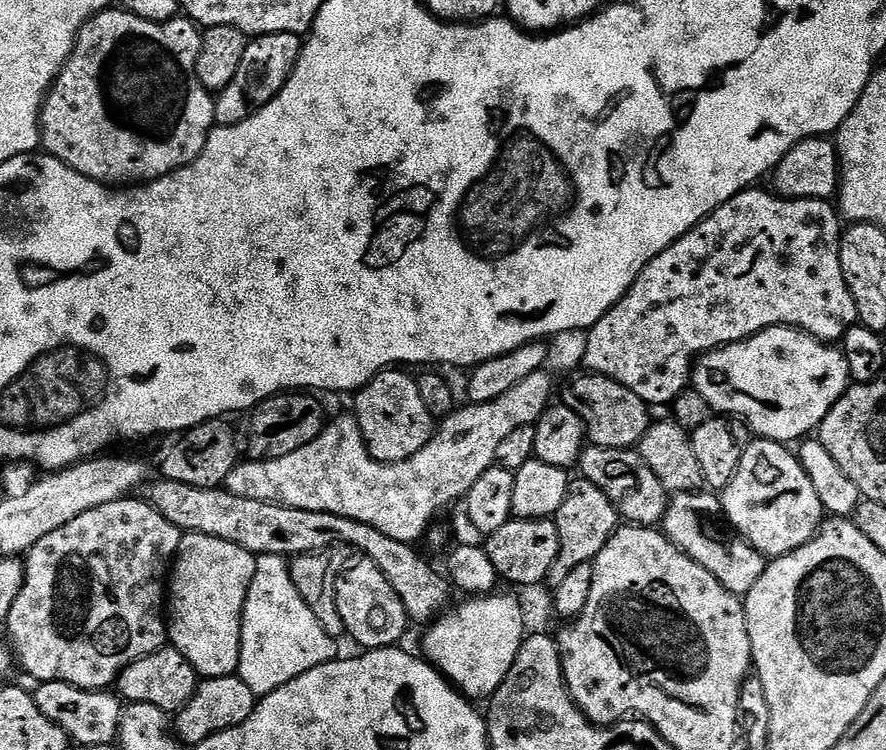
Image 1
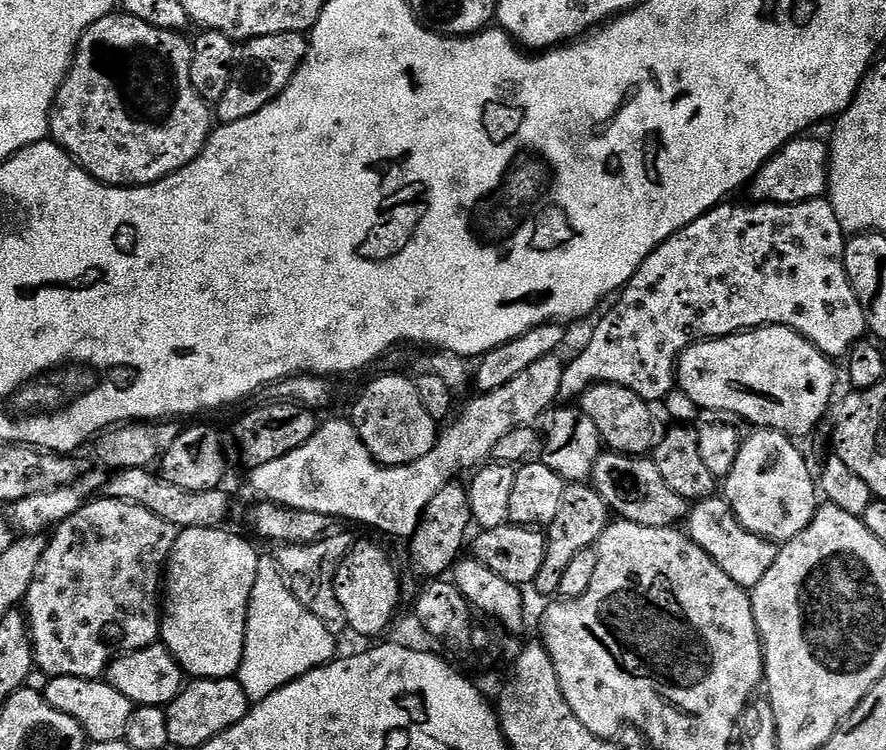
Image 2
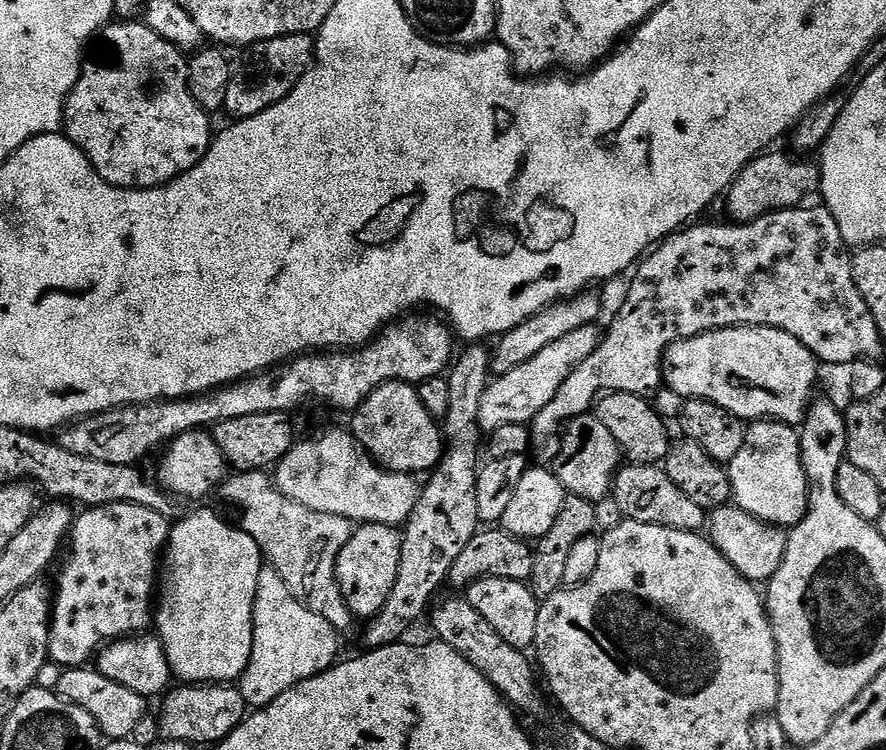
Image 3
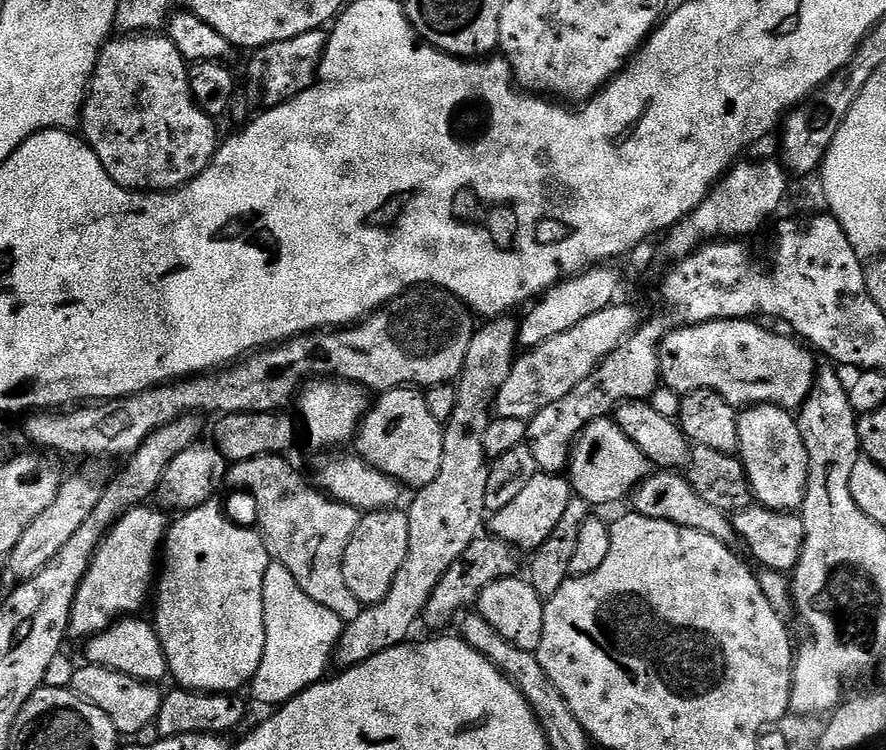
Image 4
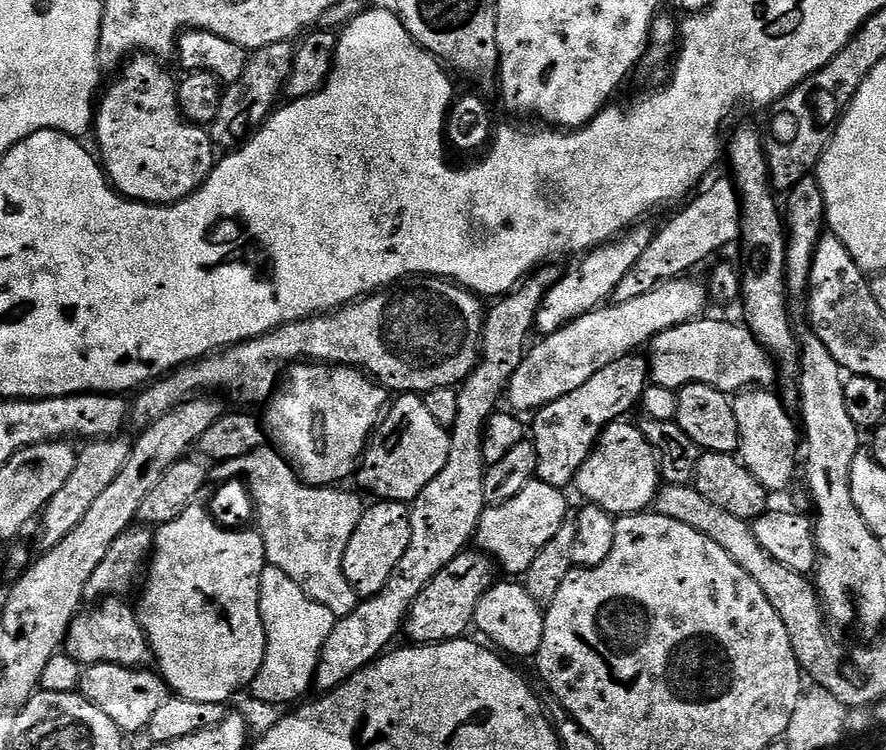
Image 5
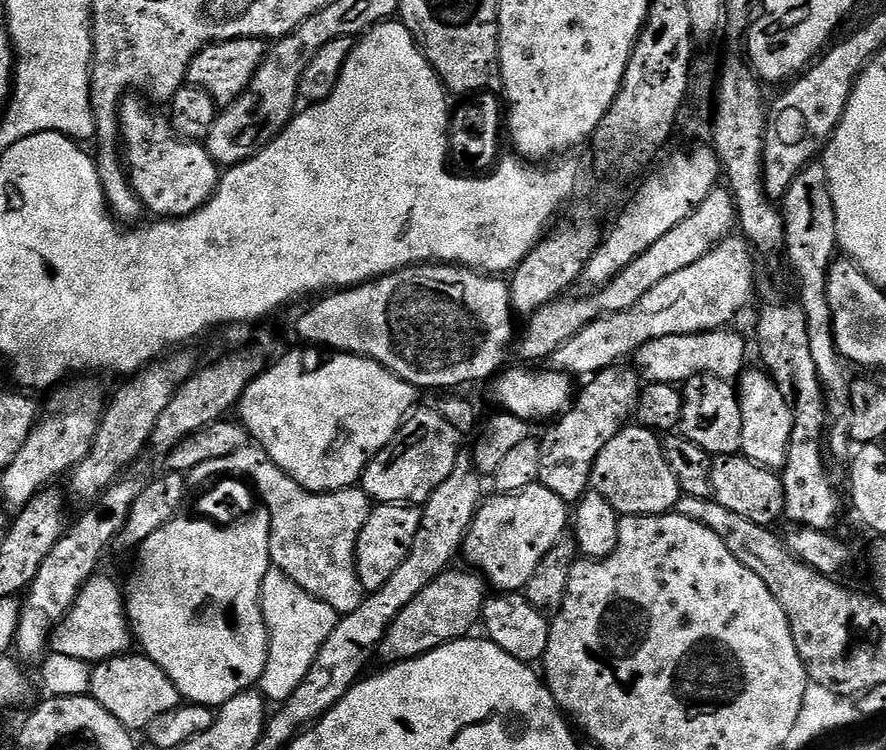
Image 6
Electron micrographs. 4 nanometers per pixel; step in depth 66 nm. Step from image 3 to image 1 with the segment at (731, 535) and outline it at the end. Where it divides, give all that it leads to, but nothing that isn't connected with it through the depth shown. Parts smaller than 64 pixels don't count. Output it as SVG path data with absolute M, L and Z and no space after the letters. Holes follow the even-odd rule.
M708 490L673 495L668 501L668 509L664 511L662 531L674 546L678 546L687 556L692 556L702 566L706 566L706 570L710 570L710 574L714 574L718 582L726 586L726 590L742 598L750 590L750 586L754 586L754 582L762 578L766 558L757 548L751 548L749 544L743 542L719 544L716 540L707 540L704 537L701 516L716 513L719 515L721 510L721 497Z

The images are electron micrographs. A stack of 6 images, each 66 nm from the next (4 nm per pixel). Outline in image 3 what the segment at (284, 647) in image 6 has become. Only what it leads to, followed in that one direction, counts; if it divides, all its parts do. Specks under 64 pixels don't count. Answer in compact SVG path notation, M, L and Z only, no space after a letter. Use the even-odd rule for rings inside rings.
M266 566L262 574L258 574L258 594L252 615L252 653L244 675L238 681L240 693L249 709L259 710L266 707L270 702L274 702L274 698L286 694L286 690L296 688L302 682L331 668L341 655L341 633L330 622L326 622L326 618L319 611L311 612L300 600L303 599L292 591L288 581L283 580L275 568Z

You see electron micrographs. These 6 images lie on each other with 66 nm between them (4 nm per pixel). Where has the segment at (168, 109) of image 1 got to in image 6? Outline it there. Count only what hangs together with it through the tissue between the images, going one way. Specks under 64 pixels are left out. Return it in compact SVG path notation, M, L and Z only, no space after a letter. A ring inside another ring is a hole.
M125 98L120 101L118 109L122 148L124 144L122 160L132 181L132 188L141 205L153 212L153 217L188 216L215 194L222 175L221 169L210 158L203 143L177 136L165 117L163 120L158 113L151 112L147 108L149 105L140 100Z

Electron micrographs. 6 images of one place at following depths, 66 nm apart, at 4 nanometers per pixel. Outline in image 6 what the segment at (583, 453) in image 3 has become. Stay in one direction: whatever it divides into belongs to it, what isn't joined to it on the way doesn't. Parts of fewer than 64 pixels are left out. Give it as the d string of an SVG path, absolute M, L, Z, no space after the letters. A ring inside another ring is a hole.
M626 426L606 446L592 467L591 491L602 494L610 506L626 516L663 516L675 509L681 498L678 478L664 457L661 437L651 428Z

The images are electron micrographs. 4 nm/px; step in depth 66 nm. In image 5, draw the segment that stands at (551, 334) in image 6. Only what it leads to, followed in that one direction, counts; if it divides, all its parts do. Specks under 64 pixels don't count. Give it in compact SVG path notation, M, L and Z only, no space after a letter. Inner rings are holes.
M728 178L716 180L701 196L695 196L683 205L685 208L661 232L659 229L653 235L642 258L638 258L638 262L634 262L634 267L626 273L626 278L618 282L615 303L630 302L630 298L642 298L642 294L650 294L650 290L665 284L667 280L675 280L691 273L688 272L691 268L698 267L703 260L722 251L727 244L735 245L739 241L740 193L737 192L735 183Z

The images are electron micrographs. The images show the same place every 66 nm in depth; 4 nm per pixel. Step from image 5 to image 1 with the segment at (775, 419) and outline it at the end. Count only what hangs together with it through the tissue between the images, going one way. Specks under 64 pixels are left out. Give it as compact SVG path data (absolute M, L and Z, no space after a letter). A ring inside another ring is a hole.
M753 439L753 444L743 449L738 462L738 470L734 478L722 489L722 512L728 515L730 523L736 527L736 532L741 541L757 548L765 558L785 556L787 552L798 550L820 531L820 525L826 513L818 494L814 490L814 482L800 465L799 455L791 447L777 442L777 440Z

